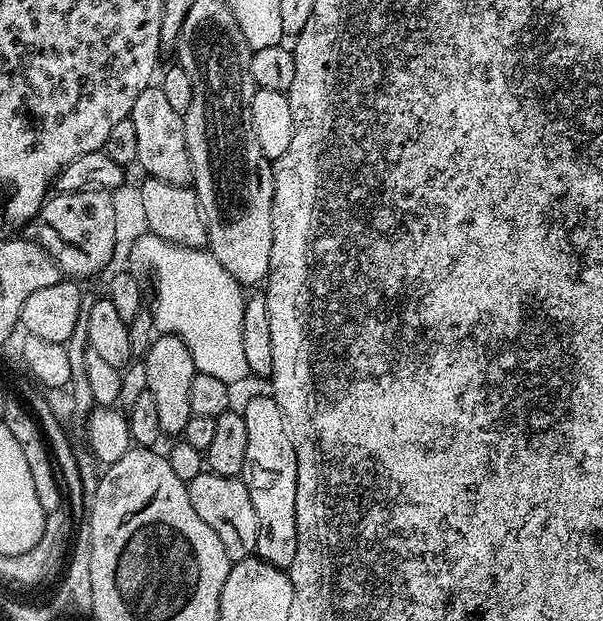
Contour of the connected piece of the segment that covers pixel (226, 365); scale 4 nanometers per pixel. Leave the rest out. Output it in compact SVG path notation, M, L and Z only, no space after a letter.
M150 231L146 232L142 237L136 239L135 246L132 248L131 265L139 264L142 268L147 268L154 275L154 306L152 305L152 313L154 316L154 327L159 333L178 336L184 346L188 346L188 354L192 354L192 362L195 369L204 374L212 374L212 378L220 378L220 382L234 386L237 380L247 379L250 376L250 367L244 358L244 342L242 341L242 331L244 330L244 310L246 309L246 296L244 295L243 285L238 283L236 278L232 278L228 274L228 270L224 270L224 266L220 266L220 262L216 262L216 258L209 250L201 248L181 248L175 244L164 242L164 238L160 238Z

